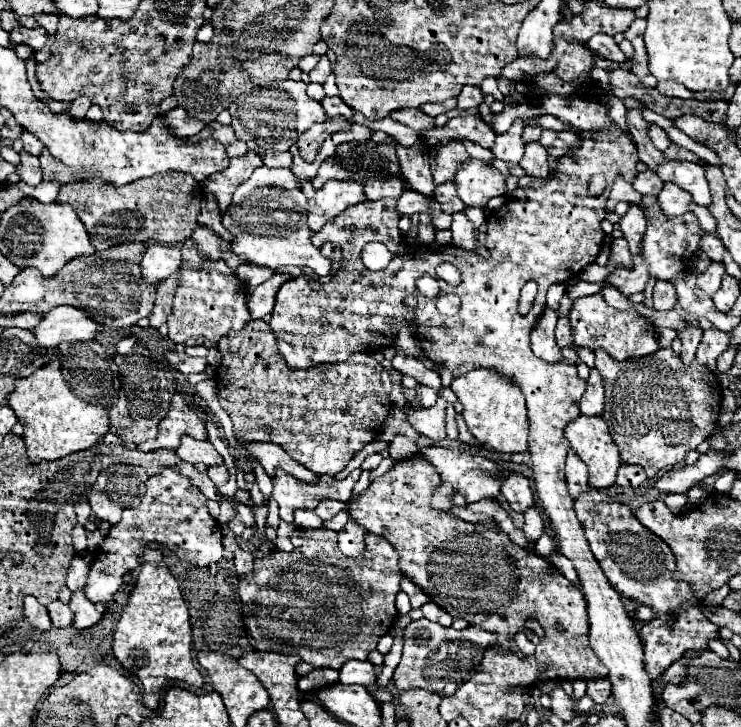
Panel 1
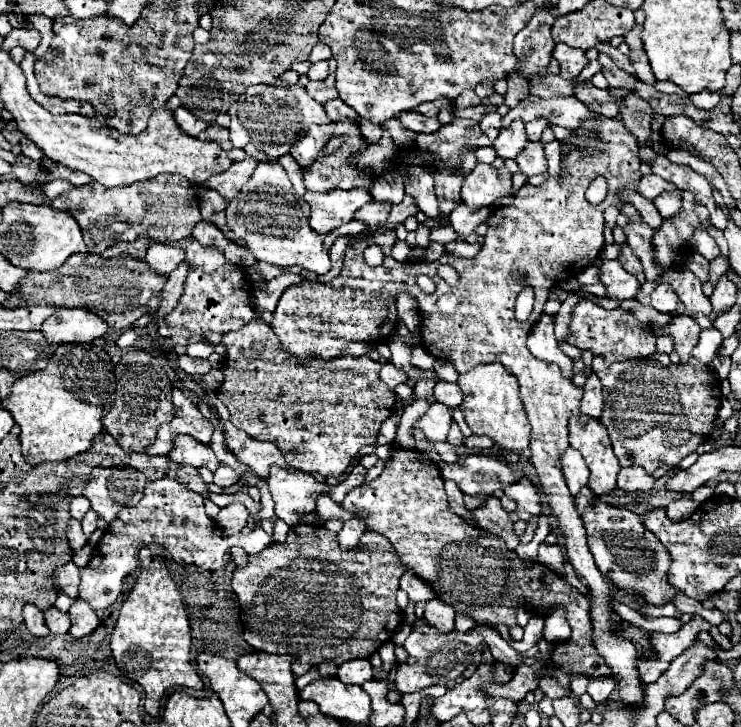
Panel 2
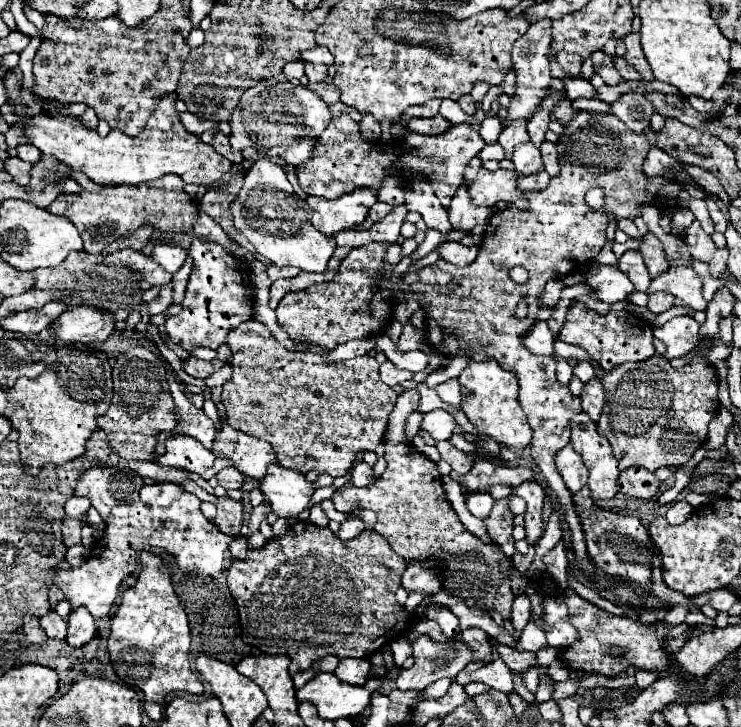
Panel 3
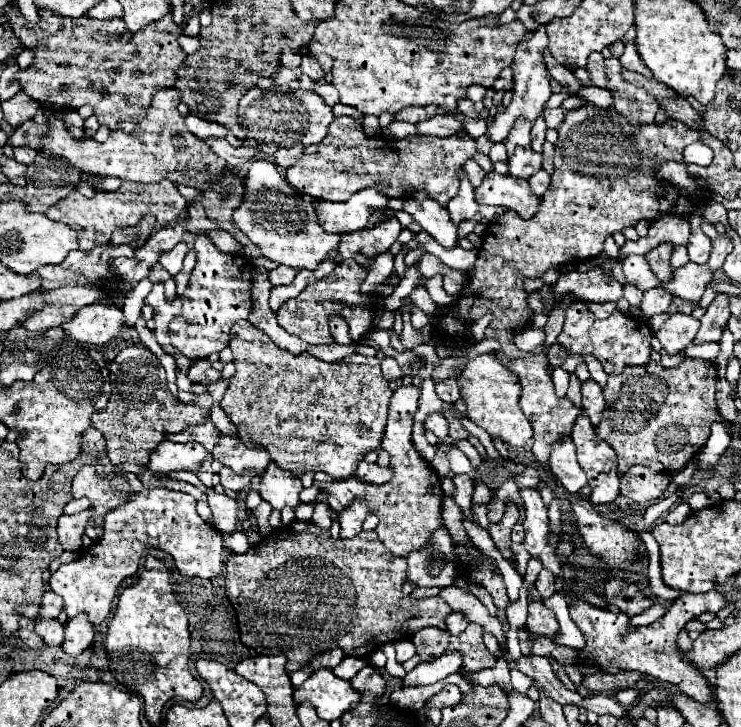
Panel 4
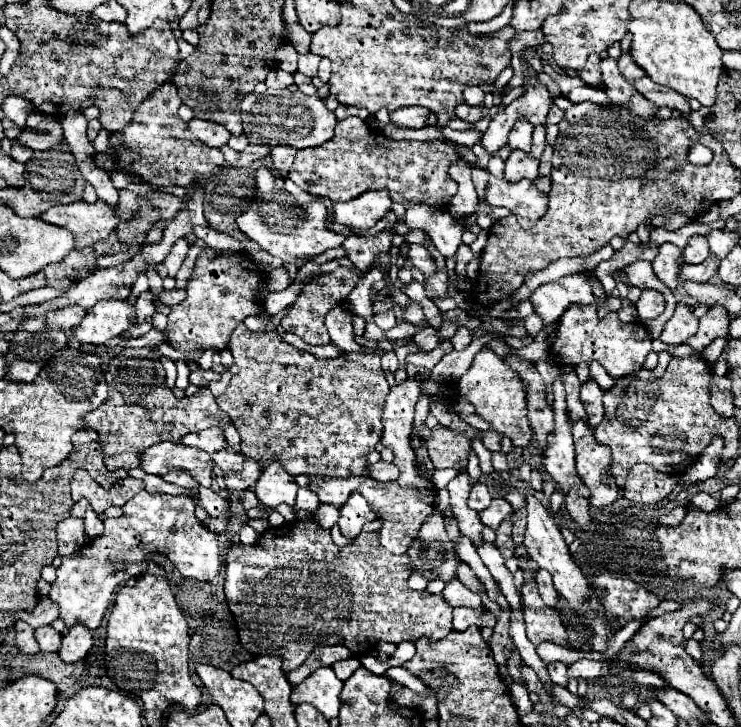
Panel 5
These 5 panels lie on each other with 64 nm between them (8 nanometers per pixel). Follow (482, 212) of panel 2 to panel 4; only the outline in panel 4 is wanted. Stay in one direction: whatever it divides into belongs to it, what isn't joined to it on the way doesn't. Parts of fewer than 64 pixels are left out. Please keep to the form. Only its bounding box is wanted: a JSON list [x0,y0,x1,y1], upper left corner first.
[446,170,478,224]

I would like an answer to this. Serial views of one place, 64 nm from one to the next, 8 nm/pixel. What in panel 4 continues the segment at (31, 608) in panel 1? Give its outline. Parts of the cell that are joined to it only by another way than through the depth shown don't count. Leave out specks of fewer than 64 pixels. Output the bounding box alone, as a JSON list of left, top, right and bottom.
[18,618,44,648]

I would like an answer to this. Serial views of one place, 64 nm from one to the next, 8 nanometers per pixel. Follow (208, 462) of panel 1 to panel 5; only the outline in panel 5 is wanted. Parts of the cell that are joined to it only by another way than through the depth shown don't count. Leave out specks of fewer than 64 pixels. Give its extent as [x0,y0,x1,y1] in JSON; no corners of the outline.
[140,444,212,486]

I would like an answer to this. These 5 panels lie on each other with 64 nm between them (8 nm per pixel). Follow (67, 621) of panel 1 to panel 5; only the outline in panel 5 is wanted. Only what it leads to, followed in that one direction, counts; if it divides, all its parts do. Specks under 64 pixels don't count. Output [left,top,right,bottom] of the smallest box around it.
[36,626,62,652]

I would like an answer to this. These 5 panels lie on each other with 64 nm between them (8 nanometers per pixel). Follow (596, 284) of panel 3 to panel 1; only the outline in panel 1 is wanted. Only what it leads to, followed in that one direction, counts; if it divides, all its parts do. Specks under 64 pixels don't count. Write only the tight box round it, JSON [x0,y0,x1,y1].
[606,204,702,296]

